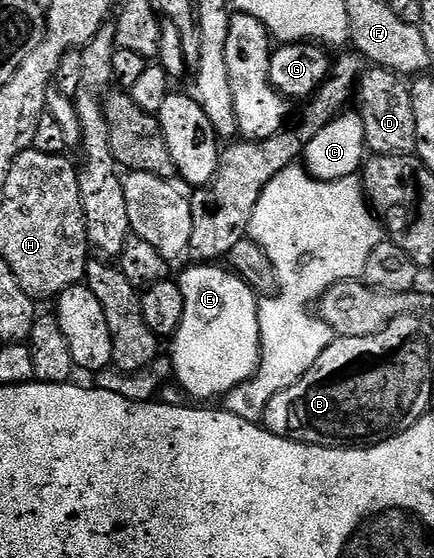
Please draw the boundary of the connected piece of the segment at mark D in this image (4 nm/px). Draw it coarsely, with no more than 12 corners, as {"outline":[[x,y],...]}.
{"outline":[[365,68],[354,109],[373,154],[415,154],[412,90]]}

